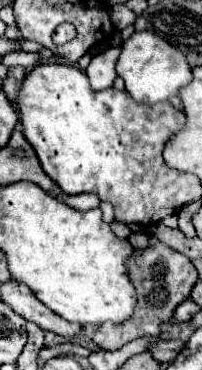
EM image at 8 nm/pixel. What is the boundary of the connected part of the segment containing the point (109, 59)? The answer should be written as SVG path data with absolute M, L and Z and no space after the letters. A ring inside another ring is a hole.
M111 46L91 58L91 64L87 66L85 72L95 90L105 90L105 88L113 86L113 80L117 78L115 64L119 58L119 50L121 50L119 46Z

